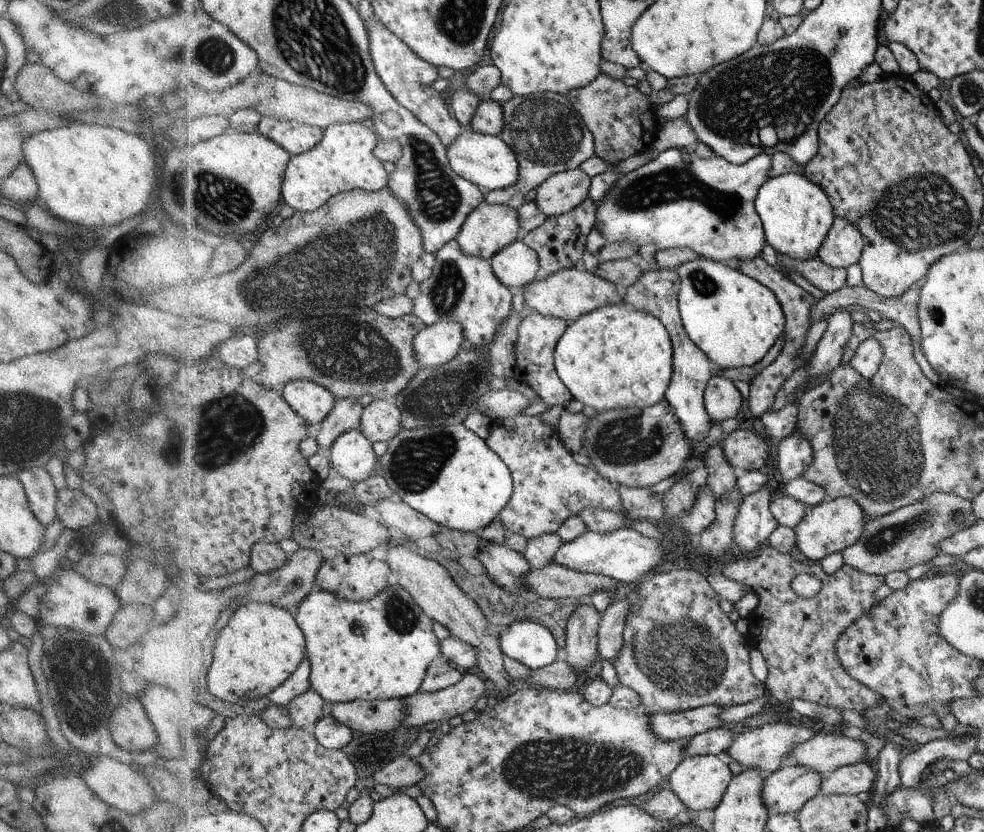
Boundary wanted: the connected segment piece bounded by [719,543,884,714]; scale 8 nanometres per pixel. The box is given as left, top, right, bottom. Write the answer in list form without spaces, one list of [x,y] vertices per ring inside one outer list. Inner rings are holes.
[[[767,543],[757,553],[736,556],[734,560],[722,564],[719,568],[722,568],[722,574],[728,576],[730,580],[742,582],[749,592],[753,591],[758,597],[758,606],[751,612],[748,635],[754,647],[762,653],[766,661],[768,678],[765,684],[769,691],[768,696],[775,704],[786,708],[792,700],[801,699],[820,706],[836,706],[842,710],[855,710],[861,714],[866,708],[884,704],[884,698],[878,692],[874,692],[867,685],[860,684],[858,680],[848,674],[840,664],[835,652],[839,637],[847,628],[851,627],[860,616],[870,612],[874,608],[874,602],[878,606],[880,601],[874,598],[874,592],[878,590],[882,582],[879,575],[862,574],[860,570],[848,564],[842,566],[834,574],[826,574],[820,565],[813,562],[808,563],[795,554],[780,553]],[[801,573],[814,575],[821,581],[821,590],[816,596],[804,598],[792,590],[791,581]]]

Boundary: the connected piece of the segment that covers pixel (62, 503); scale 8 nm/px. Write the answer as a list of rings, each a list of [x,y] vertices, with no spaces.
[[[64,488],[57,492],[55,514],[65,529],[77,532],[97,521],[97,508],[80,489]]]

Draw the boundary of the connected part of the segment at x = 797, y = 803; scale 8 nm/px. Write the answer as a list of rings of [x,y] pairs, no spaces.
[[[785,763],[779,771],[764,776],[763,801],[770,814],[797,814],[808,800],[820,793],[818,772]]]

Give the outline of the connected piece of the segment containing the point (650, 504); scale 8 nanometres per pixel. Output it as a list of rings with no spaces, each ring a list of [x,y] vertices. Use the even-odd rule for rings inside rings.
[[[616,486],[616,488],[622,496],[623,512],[628,514],[628,518],[661,523],[662,502],[660,502],[659,494],[654,494],[650,487],[626,488],[626,486]]]

